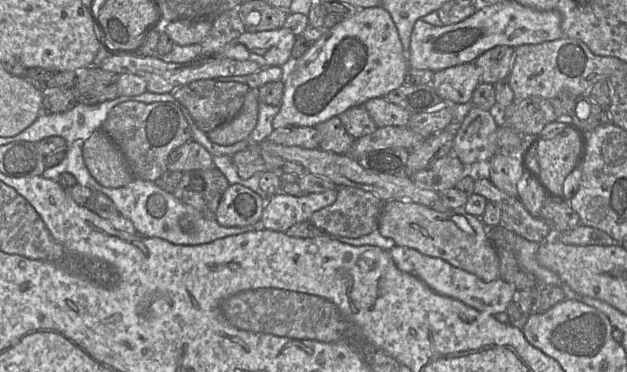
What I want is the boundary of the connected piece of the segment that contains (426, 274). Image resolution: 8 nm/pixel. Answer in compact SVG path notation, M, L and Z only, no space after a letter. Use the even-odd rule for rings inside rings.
M395 245L389 250L389 254L398 269L417 277L434 292L459 300L470 307L491 315L506 311L509 303L516 298L518 292L513 284L500 277L485 282L476 275L457 268L441 258L423 255L409 247Z

